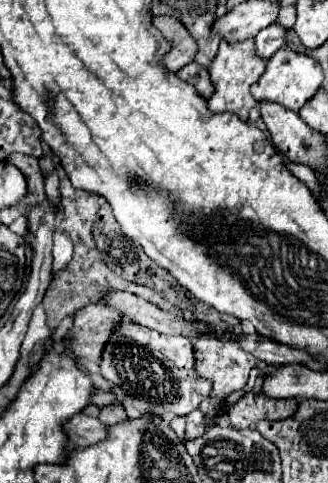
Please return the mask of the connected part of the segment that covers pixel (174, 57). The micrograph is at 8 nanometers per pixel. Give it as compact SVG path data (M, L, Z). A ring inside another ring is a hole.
M159 16L153 20L153 24L161 30L165 40L171 44L171 50L163 54L163 66L169 72L177 72L181 66L189 64L195 58L197 44L179 20L171 16Z

